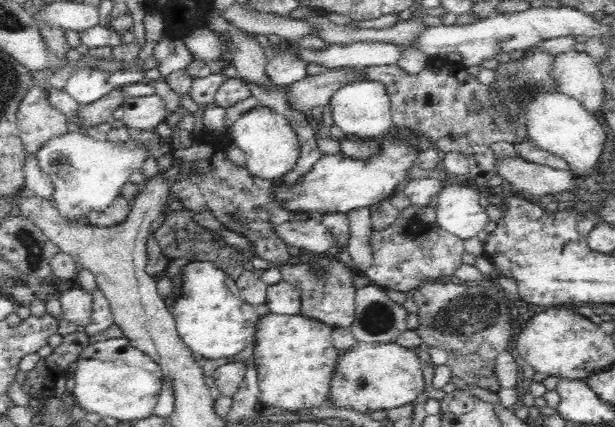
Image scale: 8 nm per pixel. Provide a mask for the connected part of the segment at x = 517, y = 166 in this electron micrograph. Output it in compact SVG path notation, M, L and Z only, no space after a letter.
M519 156L495 157L495 174L511 186L516 186L522 195L543 197L580 186L578 179L569 172L535 164Z

